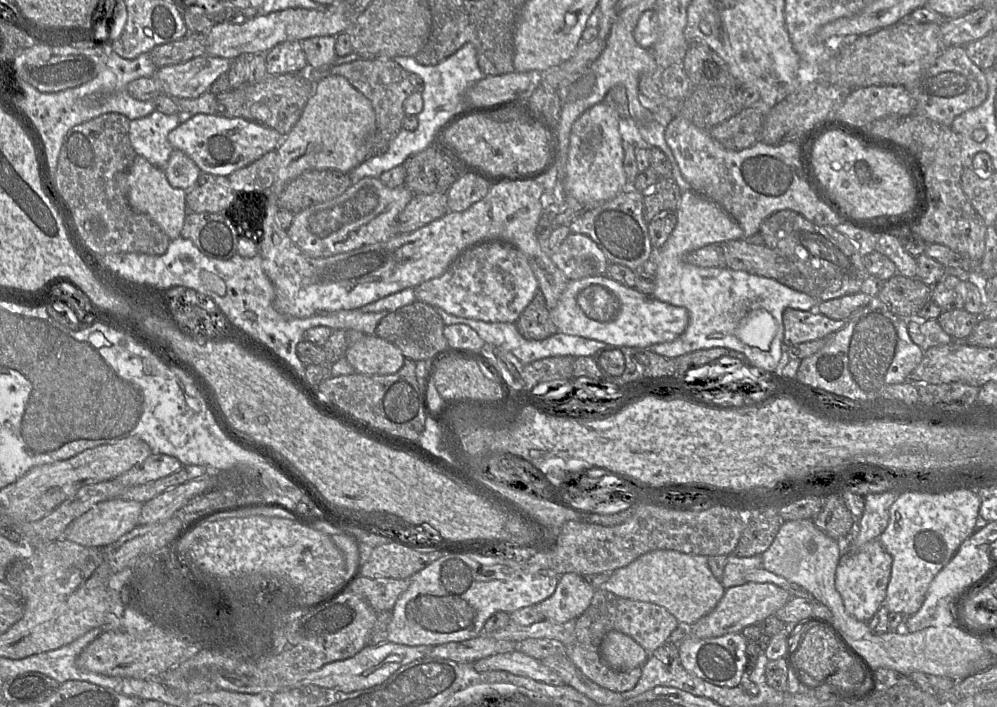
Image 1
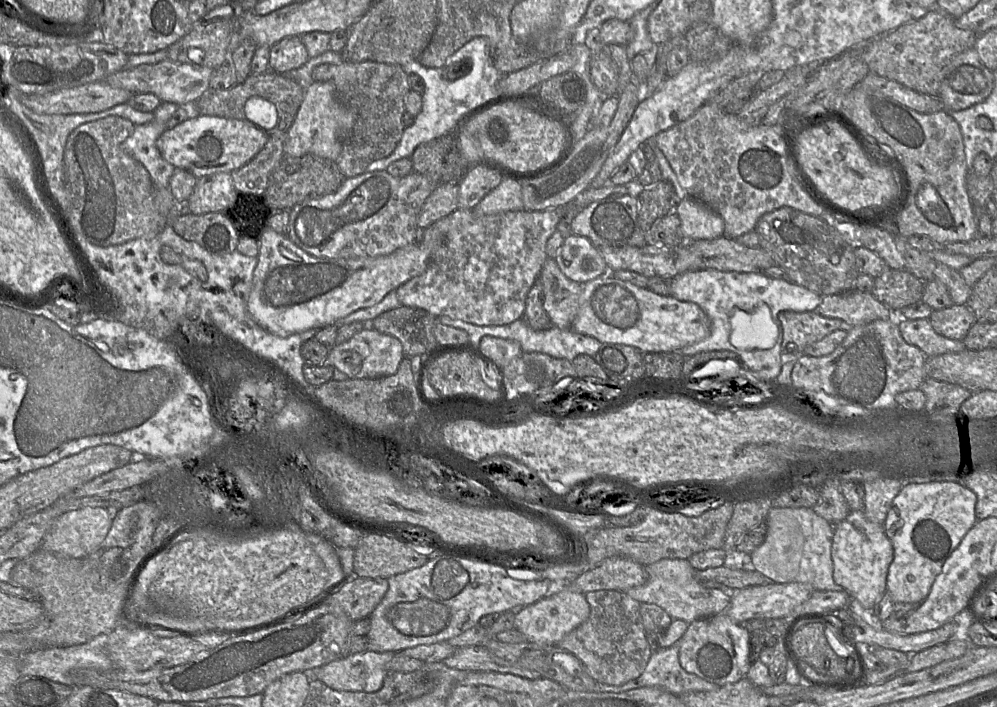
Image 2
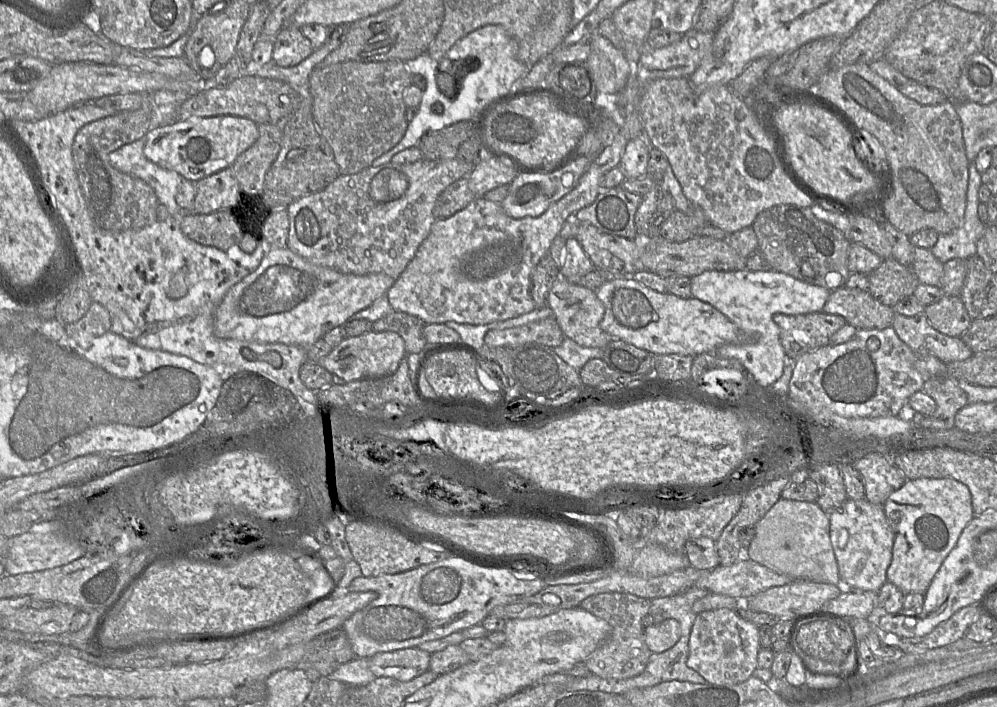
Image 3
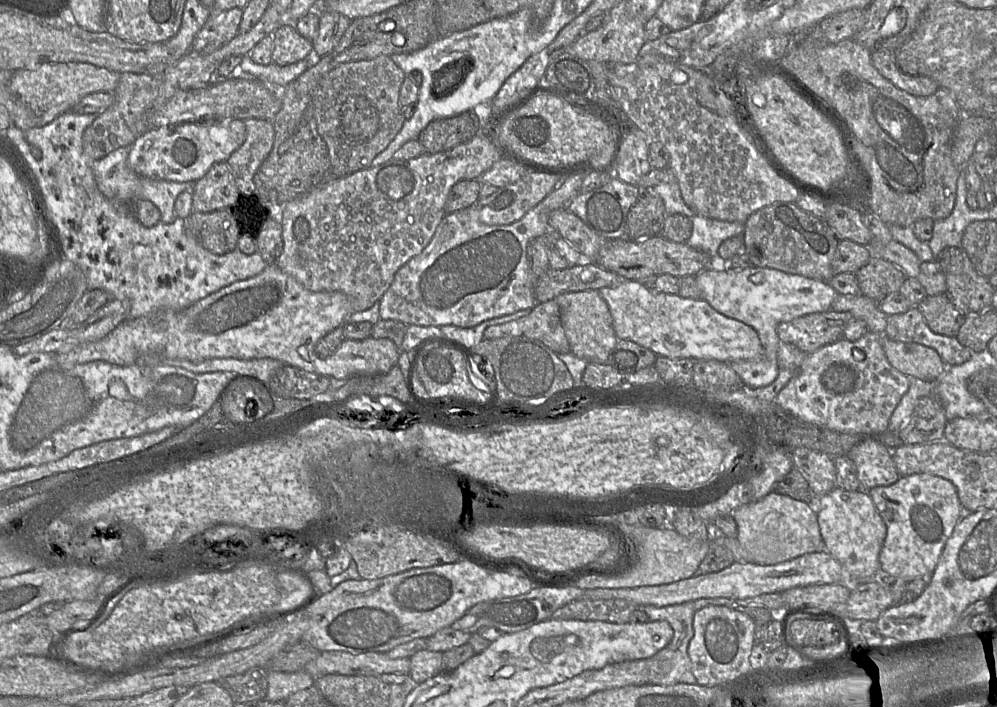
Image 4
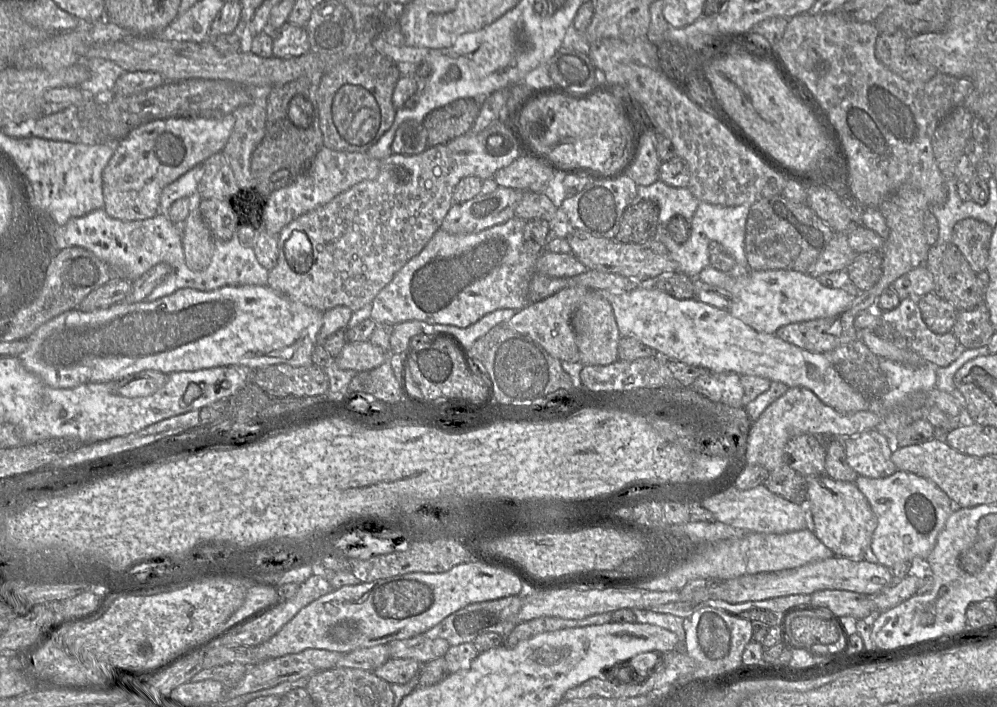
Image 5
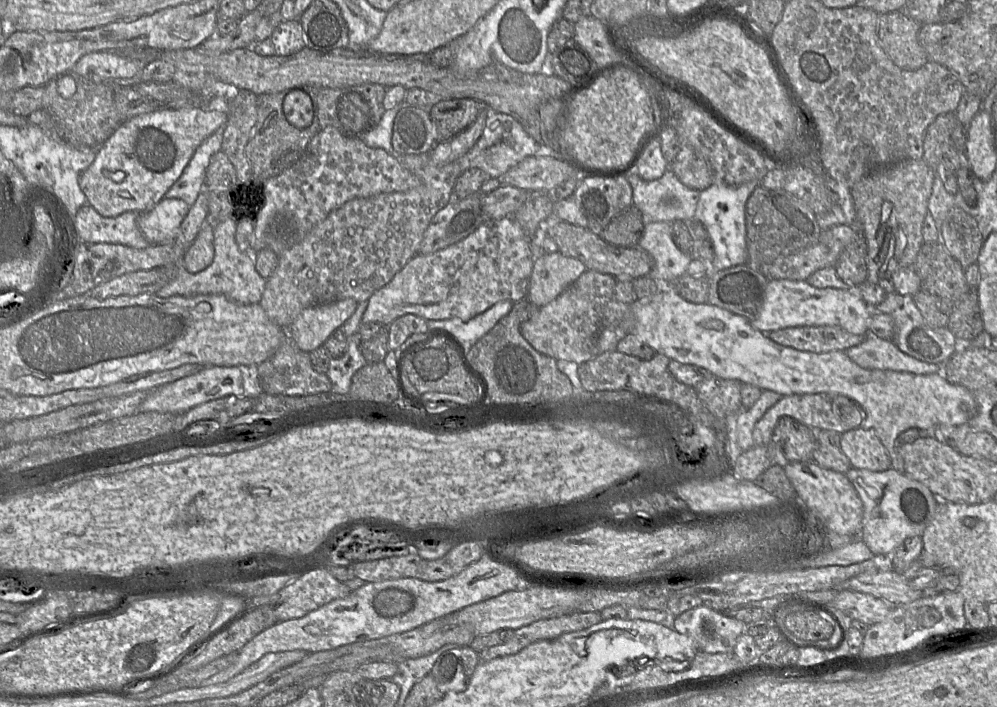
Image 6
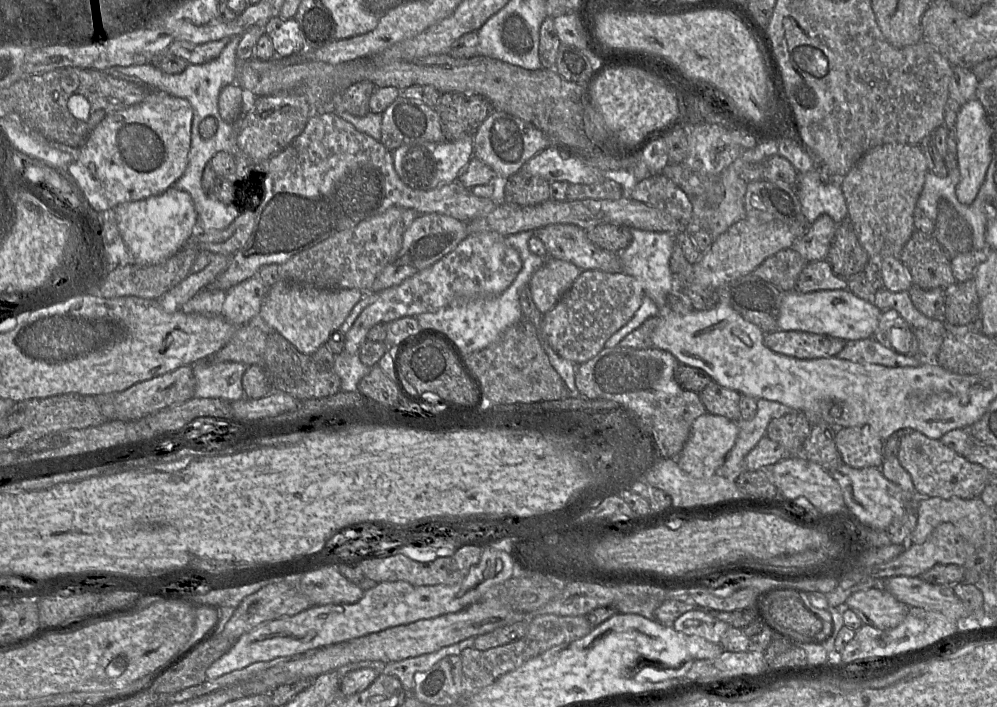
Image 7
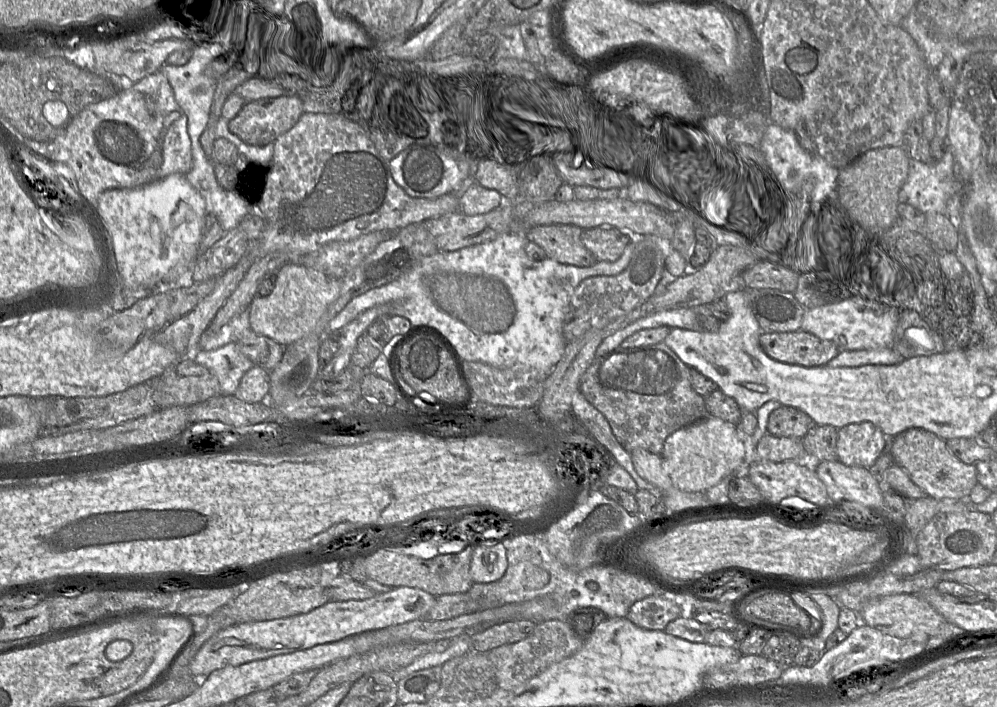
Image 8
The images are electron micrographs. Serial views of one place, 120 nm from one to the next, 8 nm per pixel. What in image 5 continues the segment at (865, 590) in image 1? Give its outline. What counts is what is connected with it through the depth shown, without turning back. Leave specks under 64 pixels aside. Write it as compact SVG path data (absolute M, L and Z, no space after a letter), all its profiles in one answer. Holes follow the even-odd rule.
M826 474L805 478L815 535L832 550L835 556L843 556L851 560L870 557L871 539L877 527L877 517L856 484L834 480Z

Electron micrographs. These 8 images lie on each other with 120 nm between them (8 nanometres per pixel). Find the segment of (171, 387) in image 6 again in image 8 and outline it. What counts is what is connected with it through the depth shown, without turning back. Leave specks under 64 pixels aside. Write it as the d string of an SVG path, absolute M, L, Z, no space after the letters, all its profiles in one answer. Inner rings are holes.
M235 342L211 351L197 349L192 354L188 357L217 377L223 395L235 395L242 376L254 366Z

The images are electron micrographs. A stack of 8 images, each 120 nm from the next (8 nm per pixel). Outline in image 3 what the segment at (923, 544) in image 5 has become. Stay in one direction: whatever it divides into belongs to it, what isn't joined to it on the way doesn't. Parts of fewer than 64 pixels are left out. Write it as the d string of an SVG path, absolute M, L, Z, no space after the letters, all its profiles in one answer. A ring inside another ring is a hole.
M952 478L908 480L890 494L883 509L894 531L887 581L904 594L924 593L946 556L955 547L962 531L975 516L970 491Z

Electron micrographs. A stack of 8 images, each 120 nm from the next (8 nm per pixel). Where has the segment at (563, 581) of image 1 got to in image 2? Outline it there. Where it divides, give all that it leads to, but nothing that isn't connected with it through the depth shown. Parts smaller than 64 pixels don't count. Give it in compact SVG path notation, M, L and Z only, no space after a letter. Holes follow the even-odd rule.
M564 588L558 593L546 595L535 603L515 611L514 628L526 636L527 641L537 644L558 644L570 631L590 615L590 605L585 594Z

